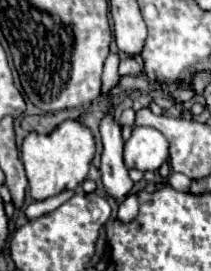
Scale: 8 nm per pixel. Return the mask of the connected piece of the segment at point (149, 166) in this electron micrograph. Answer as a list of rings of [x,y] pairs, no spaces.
[[[134,127],[132,137],[124,145],[124,163],[128,169],[136,167],[140,171],[156,171],[168,159],[168,141],[154,127]]]

